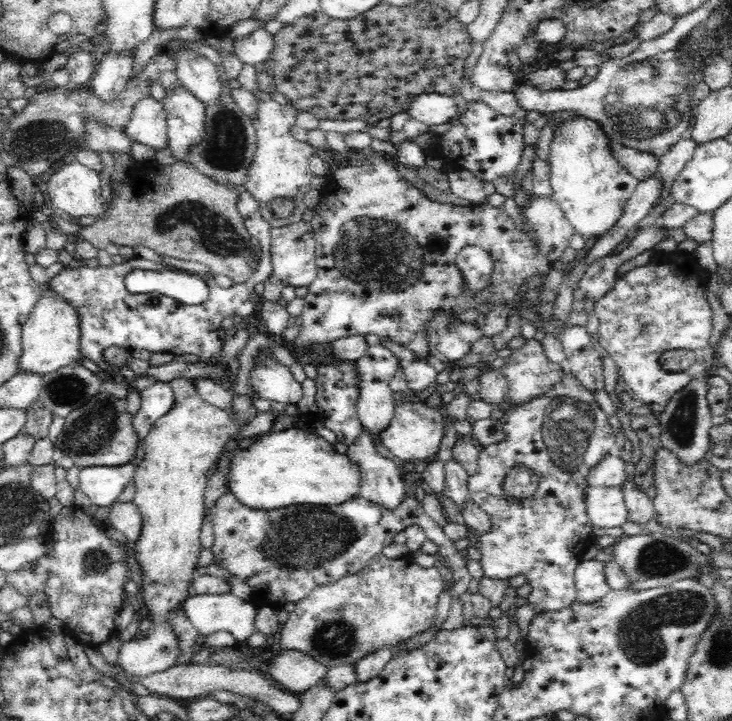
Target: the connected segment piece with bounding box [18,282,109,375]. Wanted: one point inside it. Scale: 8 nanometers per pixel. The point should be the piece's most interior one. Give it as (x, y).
(50, 339)

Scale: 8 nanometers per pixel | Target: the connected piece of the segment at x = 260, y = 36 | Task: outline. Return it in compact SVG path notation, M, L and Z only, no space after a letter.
M265 28L254 30L248 35L233 39L233 52L243 64L265 64L275 47L273 38L274 35Z

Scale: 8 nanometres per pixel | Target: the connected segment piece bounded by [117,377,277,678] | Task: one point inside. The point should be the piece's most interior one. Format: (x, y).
(170, 481)

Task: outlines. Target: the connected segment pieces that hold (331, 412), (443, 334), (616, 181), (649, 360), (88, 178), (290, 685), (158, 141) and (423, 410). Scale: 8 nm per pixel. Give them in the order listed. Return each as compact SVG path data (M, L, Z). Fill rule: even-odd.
M334 360L331 364L323 362L316 367L318 376L315 379L317 387L316 402L323 409L326 418L308 417L320 421L324 426L336 433L338 442L352 444L360 434L364 425L357 413L359 377L355 360Z
M437 313L435 318L427 323L428 347L430 355L432 351L438 350L444 356L447 356L452 362L464 358L475 342L478 342L483 336L483 331L476 324L465 324L457 319L458 313Z
M572 118L554 130L549 148L553 198L560 204L574 233L585 240L604 237L618 223L639 184L613 156L609 138L595 120Z
M670 253L670 268L656 266L654 260L646 266L638 266L623 274L614 286L595 302L594 312L600 319L600 327L595 337L608 356L618 365L619 375L634 391L636 398L648 405L653 411L662 412L672 396L682 390L690 380L702 378L708 374L708 368L715 362L715 353L710 346L712 326L712 308L706 299L706 280L710 272L705 271L696 262L686 262L686 258L676 258ZM686 349L696 353L696 360L682 372L670 372L660 368L658 357L667 350Z
M77 160L64 163L47 181L52 204L64 214L74 218L98 218L106 207L102 197L102 173L98 173Z
M294 649L282 650L270 660L267 677L285 691L302 694L321 682L328 673L328 668Z
M144 98L134 106L124 131L132 142L140 142L158 151L168 147L167 116L162 101Z
M423 398L400 402L395 406L394 414L388 426L376 436L378 442L384 444L396 458L408 462L416 461L424 464L437 456L440 441L444 436L444 418L440 410L430 408Z

